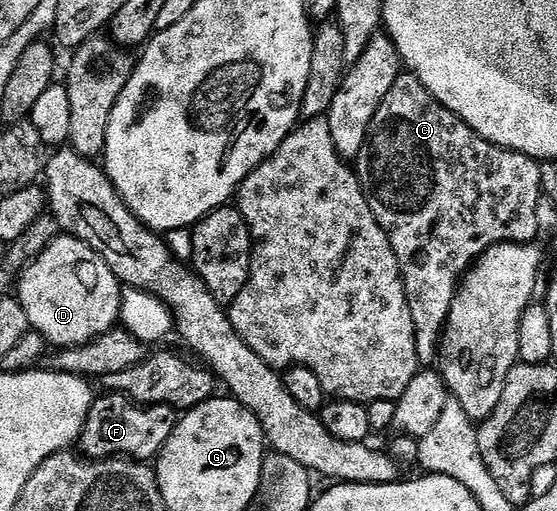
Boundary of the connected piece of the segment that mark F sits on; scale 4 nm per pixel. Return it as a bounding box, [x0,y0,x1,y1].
[79,391,177,463]

